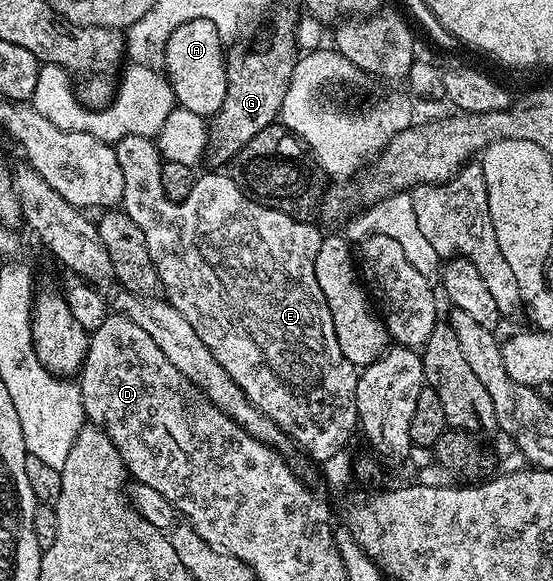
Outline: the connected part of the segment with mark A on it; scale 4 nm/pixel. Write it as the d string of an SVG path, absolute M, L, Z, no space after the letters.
M192 19L172 32L165 47L163 70L180 107L206 118L218 112L226 98L227 54L223 47L225 42L210 19Z

